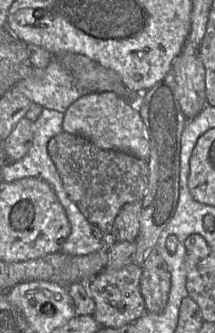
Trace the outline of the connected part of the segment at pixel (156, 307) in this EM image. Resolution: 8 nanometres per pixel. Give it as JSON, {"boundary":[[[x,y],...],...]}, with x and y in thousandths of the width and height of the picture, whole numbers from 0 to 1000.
{"boundary":[[[716,745],[660,793],[656,883],[679,937],[740,943],[772,922],[795,859],[795,823],[740,754]]]}

